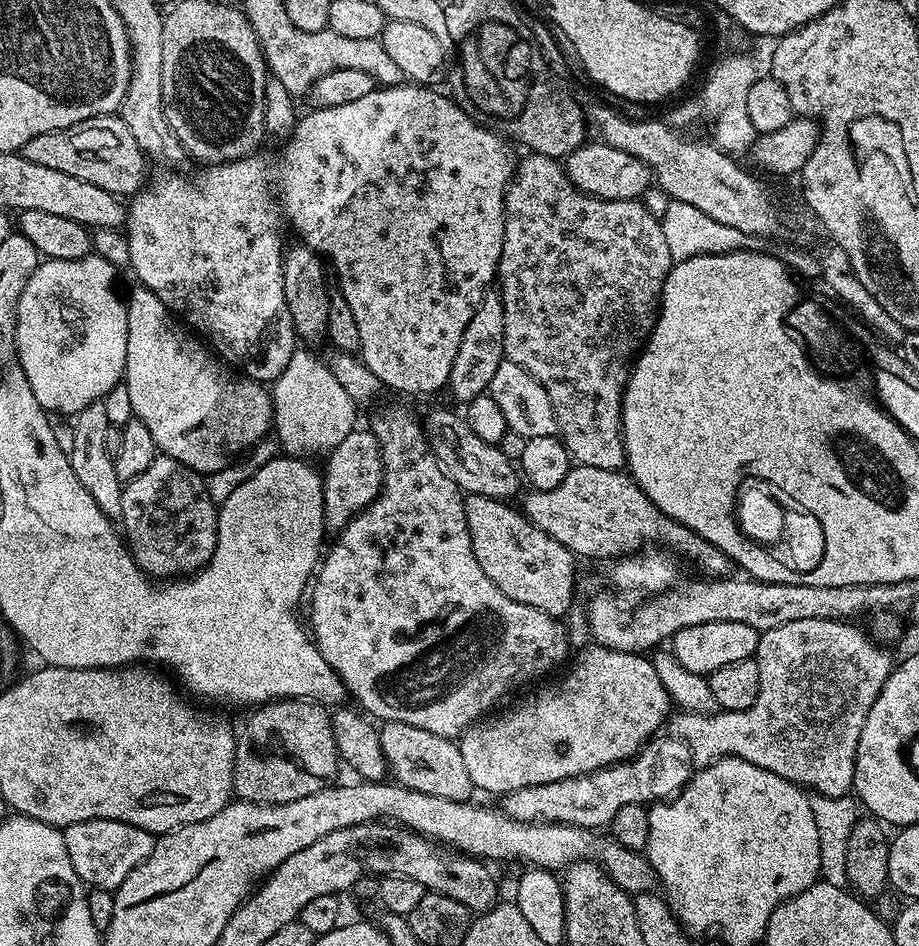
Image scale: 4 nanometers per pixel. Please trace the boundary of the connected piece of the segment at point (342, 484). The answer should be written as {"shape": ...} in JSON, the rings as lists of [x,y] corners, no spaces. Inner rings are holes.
{"shape":[[[353,430],[338,442],[338,446],[327,453],[328,465],[322,468],[322,479],[324,481],[324,523],[329,529],[339,530],[371,504],[372,499],[380,492],[380,483],[384,477],[384,463],[380,457],[380,443],[370,430]]]}

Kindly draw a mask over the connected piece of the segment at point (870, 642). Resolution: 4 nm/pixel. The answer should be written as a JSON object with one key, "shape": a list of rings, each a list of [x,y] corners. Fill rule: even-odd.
{"shape":[[[802,618],[802,622],[786,622],[786,626],[774,626],[774,630],[760,633],[754,657],[760,685],[754,706],[741,712],[720,710],[711,715],[680,710],[667,721],[666,732],[680,736],[681,746],[688,748],[697,769],[724,756],[737,756],[813,793],[822,796],[849,795],[853,791],[858,738],[862,738],[866,714],[870,714],[870,706],[874,706],[894,667],[894,660],[888,657],[889,649],[873,640],[867,631],[859,632],[856,626],[843,620]]]}

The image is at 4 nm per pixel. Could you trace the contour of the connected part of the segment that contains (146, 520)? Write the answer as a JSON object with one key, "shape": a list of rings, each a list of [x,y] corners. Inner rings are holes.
{"shape":[[[163,454],[124,484],[120,520],[132,556],[149,578],[191,577],[207,564],[218,542],[218,504],[210,498],[205,477]]]}

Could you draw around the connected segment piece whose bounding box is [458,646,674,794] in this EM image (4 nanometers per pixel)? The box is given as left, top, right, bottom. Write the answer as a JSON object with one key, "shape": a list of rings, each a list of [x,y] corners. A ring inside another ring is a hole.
{"shape":[[[591,647],[576,661],[571,661],[572,669],[565,674],[561,684],[552,684],[549,688],[542,689],[537,696],[522,701],[517,708],[506,709],[501,716],[492,714],[477,720],[459,737],[462,762],[466,766],[466,774],[473,789],[507,794],[526,786],[549,784],[571,776],[584,776],[587,772],[596,772],[599,768],[631,760],[665,727],[674,703],[658,678],[651,659],[639,652]]]}

